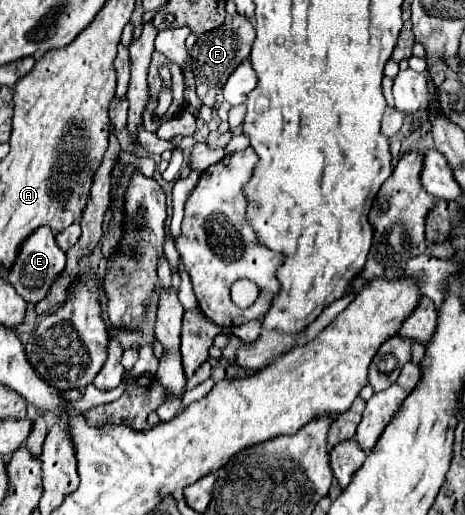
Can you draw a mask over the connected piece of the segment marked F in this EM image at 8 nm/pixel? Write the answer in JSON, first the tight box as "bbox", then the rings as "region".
{"bbox":[191,16,253,106],"region":[[[227,16],[227,20],[211,32],[205,32],[197,38],[195,48],[191,50],[193,56],[193,74],[195,74],[195,82],[197,82],[197,96],[203,104],[213,106],[215,104],[215,96],[217,92],[223,88],[223,84],[227,82],[229,74],[249,56],[253,44],[253,24],[249,18],[245,16]]]}

